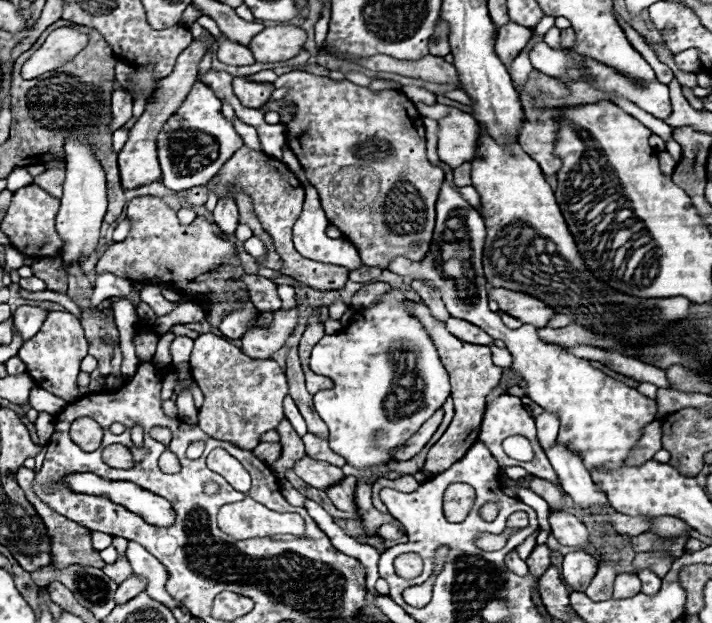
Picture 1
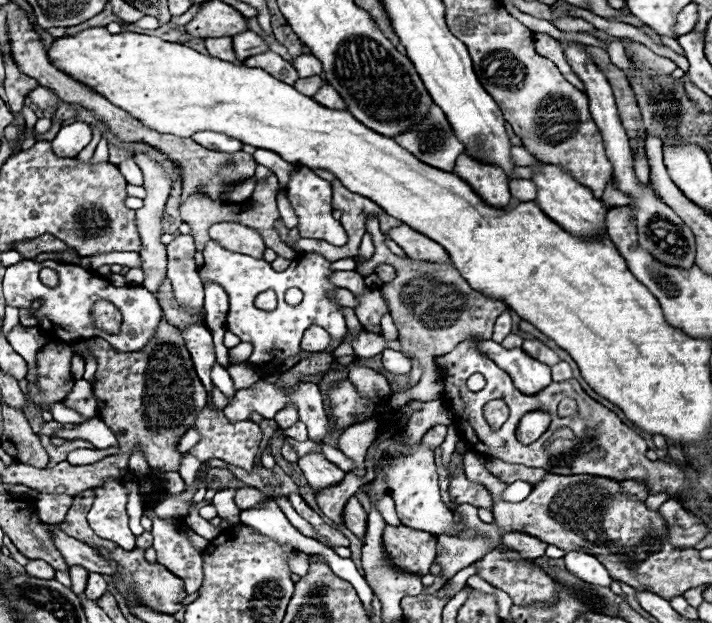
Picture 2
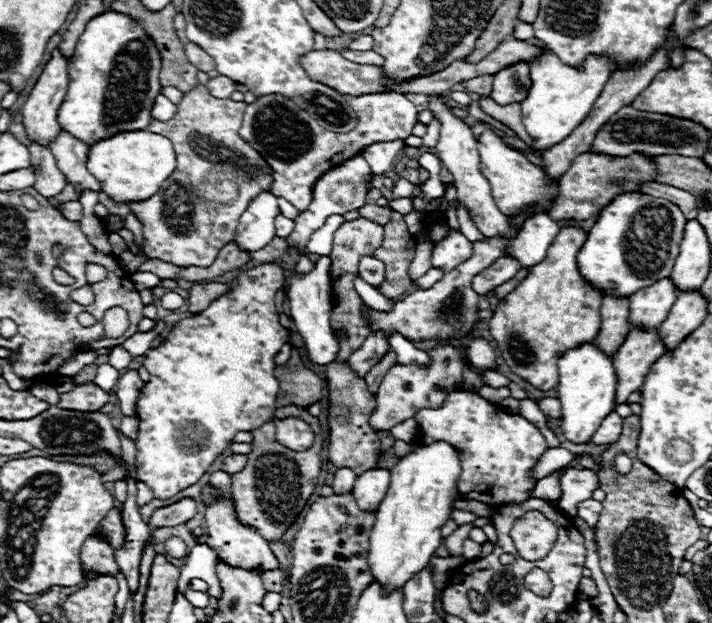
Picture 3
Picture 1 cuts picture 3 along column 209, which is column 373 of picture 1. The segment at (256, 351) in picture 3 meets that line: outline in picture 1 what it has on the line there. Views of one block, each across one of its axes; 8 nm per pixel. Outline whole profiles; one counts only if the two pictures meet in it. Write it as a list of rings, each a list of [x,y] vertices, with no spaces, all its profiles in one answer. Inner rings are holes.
[[[392,288],[376,306],[358,310],[344,332],[326,334],[310,356],[312,372],[334,382],[330,390],[314,396],[316,412],[330,428],[328,444],[358,470],[394,460],[392,452],[450,396],[448,374],[438,352],[420,322],[404,308],[404,300],[406,296]]]

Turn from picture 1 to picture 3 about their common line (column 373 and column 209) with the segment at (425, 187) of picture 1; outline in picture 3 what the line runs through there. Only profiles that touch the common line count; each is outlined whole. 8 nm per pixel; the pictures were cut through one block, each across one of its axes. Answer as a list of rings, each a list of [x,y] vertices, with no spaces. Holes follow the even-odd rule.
[[[198,84],[190,92],[184,94],[182,102],[178,104],[178,112],[172,120],[160,122],[152,120],[148,124],[150,132],[164,134],[170,138],[174,152],[176,152],[176,170],[164,180],[160,190],[144,200],[144,202],[128,202],[130,210],[136,214],[136,218],[142,224],[142,236],[144,236],[144,252],[150,258],[160,258],[164,262],[172,262],[176,266],[210,266],[220,246],[230,242],[236,234],[238,220],[242,212],[246,210],[248,202],[270,188],[272,184],[272,170],[266,164],[266,160],[252,150],[240,136],[238,130],[242,126],[246,102],[234,102],[230,98],[214,98],[206,86]]]

